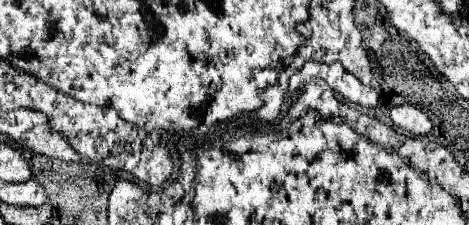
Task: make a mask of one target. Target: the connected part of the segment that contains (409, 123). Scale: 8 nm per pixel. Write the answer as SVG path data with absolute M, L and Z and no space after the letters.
M406 104L406 106L394 106L390 110L390 118L392 122L406 130L412 136L428 136L432 128L424 128L424 112Z

